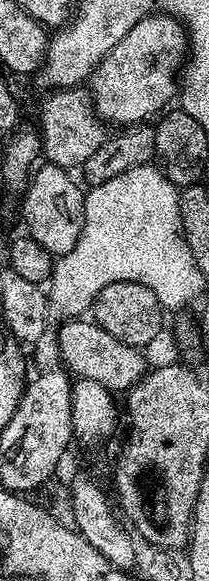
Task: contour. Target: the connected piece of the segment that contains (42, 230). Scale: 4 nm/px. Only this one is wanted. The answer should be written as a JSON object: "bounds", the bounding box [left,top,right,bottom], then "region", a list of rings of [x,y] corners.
{"bounds":[22,164,85,255],"region":[[[41,164],[31,174],[22,193],[24,196],[24,225],[28,228],[25,229],[27,236],[42,243],[42,247],[46,247],[48,253],[53,255],[72,253],[78,243],[78,235],[84,226],[85,190],[76,186],[76,181],[72,176],[69,170],[57,165]]]}

